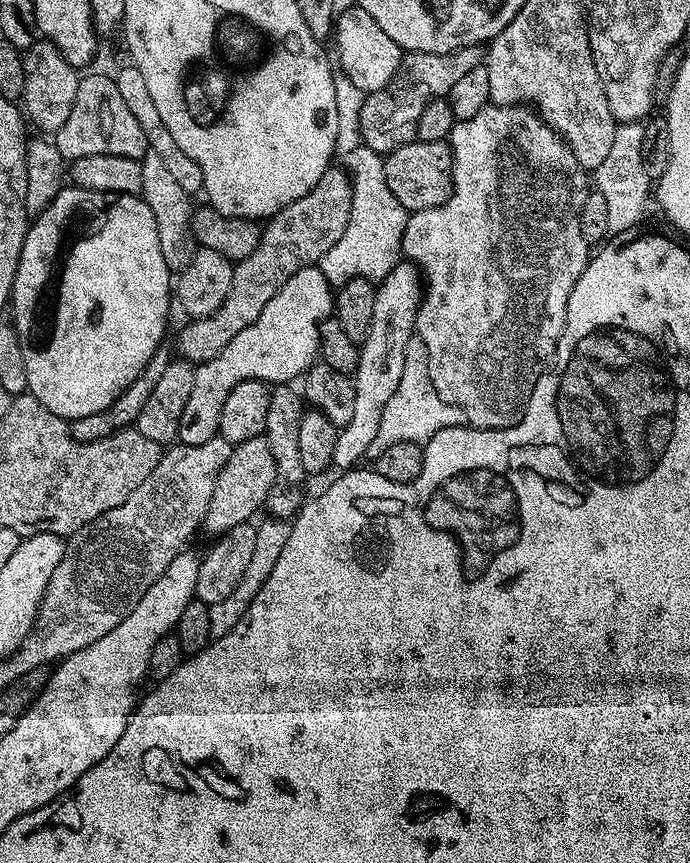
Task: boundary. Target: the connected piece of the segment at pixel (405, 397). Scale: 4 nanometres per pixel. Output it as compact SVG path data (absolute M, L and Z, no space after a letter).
M412 335L406 342L406 366L402 366L402 379L398 381L398 390L390 397L390 402L382 410L382 426L378 426L378 434L370 446L368 456L375 458L382 454L382 450L394 446L394 442L414 442L423 445L431 436L438 434L443 428L455 428L458 424L458 413L446 402L438 398L434 386L430 382L430 370L428 369L428 355L426 354L426 342L422 342L417 335Z

